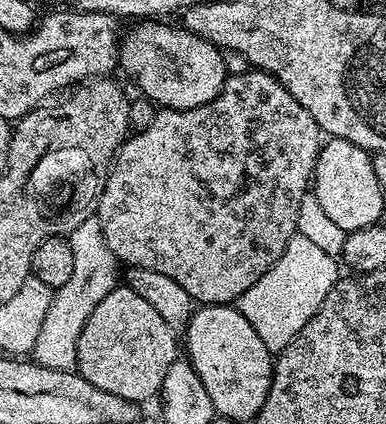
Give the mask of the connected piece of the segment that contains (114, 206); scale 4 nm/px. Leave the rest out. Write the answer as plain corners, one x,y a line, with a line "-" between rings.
245,70
227,75
224,86
212,102
195,108
162,108
154,116
154,121
138,133
127,135
118,154
110,165
110,175
98,199
97,218
102,227
108,248
117,261
126,266
147,267
157,273
166,274
178,282
199,305
233,305
258,279
269,270
284,254
284,246
299,231
298,215
302,212
302,199
308,196
312,184
314,163
324,143
322,128
312,118
312,114
288,92
286,87
274,76
257,70

